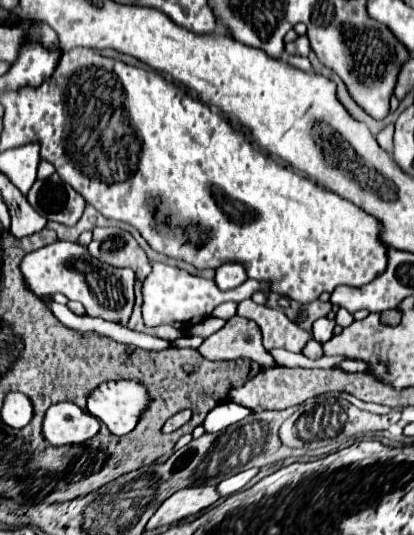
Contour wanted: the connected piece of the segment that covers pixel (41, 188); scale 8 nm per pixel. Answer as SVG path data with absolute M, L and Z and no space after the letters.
M57 174L47 180L37 180L31 186L27 200L41 216L65 226L75 226L85 208L83 196L65 184Z

